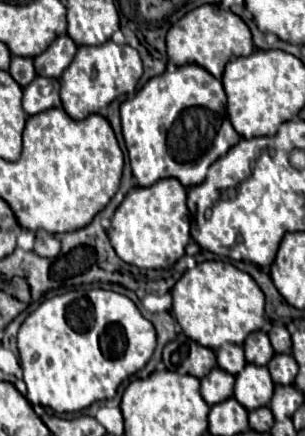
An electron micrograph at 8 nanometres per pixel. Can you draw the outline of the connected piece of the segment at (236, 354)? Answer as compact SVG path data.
M222 345L216 351L216 357L218 357L218 367L228 371L230 375L238 375L246 365L244 349L240 345Z

